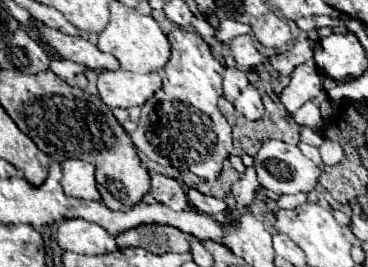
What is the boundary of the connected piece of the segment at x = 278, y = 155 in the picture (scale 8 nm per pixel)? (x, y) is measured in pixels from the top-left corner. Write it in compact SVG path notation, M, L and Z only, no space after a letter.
M268 139L262 143L260 151L254 157L254 169L258 175L258 183L264 189L282 195L300 193L300 191L310 193L318 185L318 177L320 177L320 169L308 157L304 157L296 145L288 145L278 139Z

